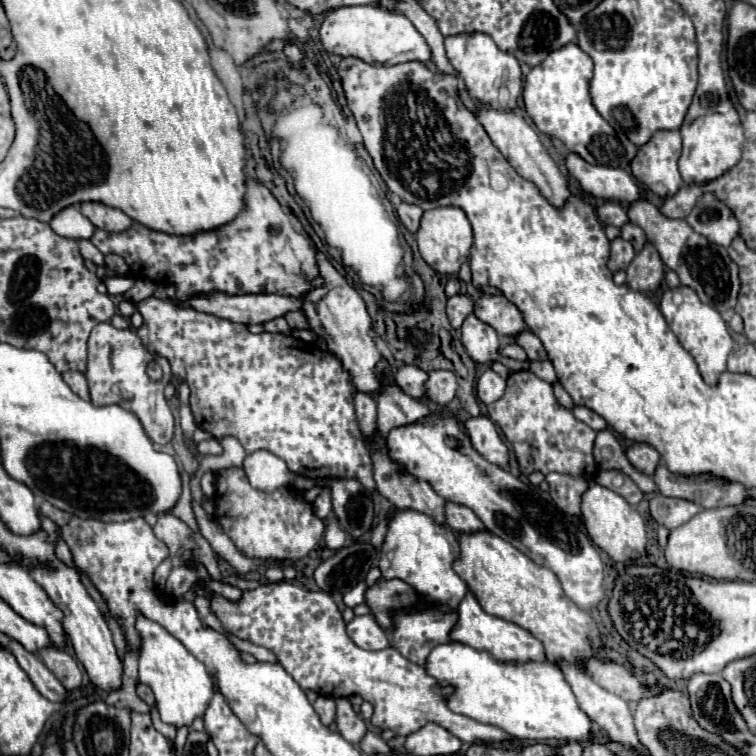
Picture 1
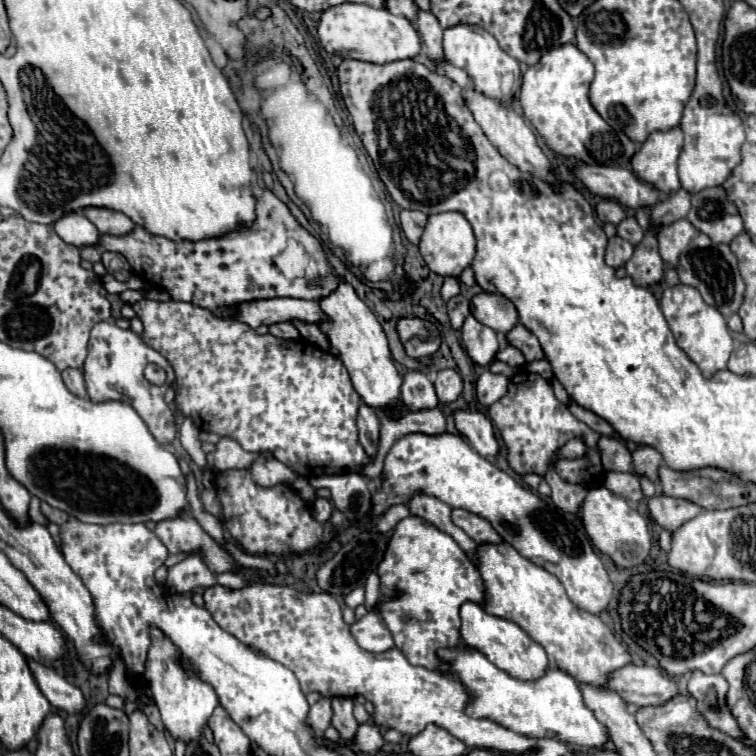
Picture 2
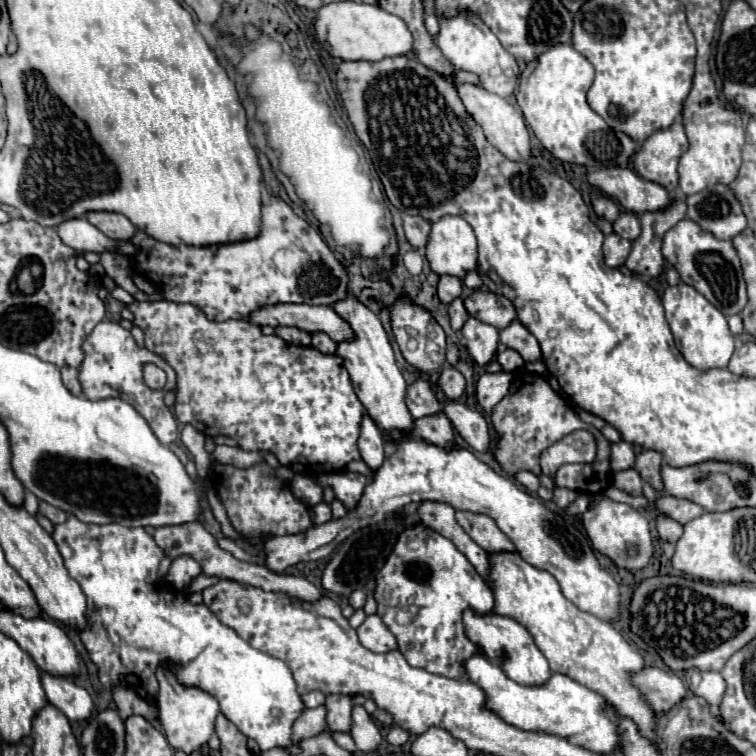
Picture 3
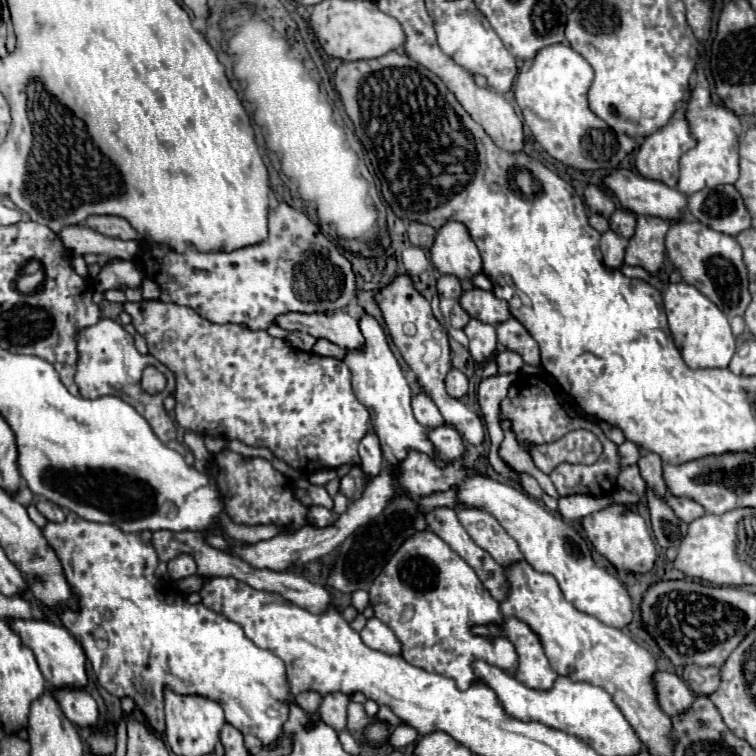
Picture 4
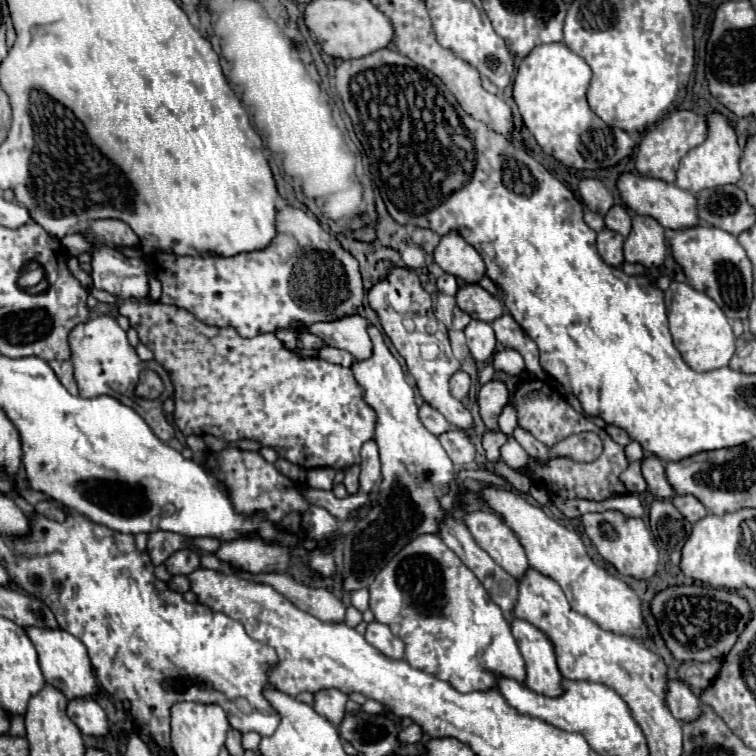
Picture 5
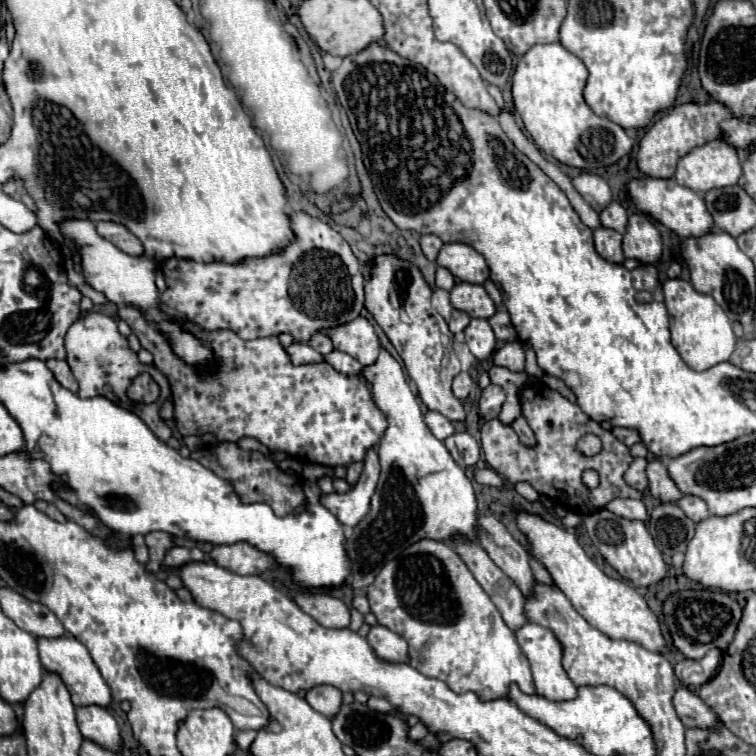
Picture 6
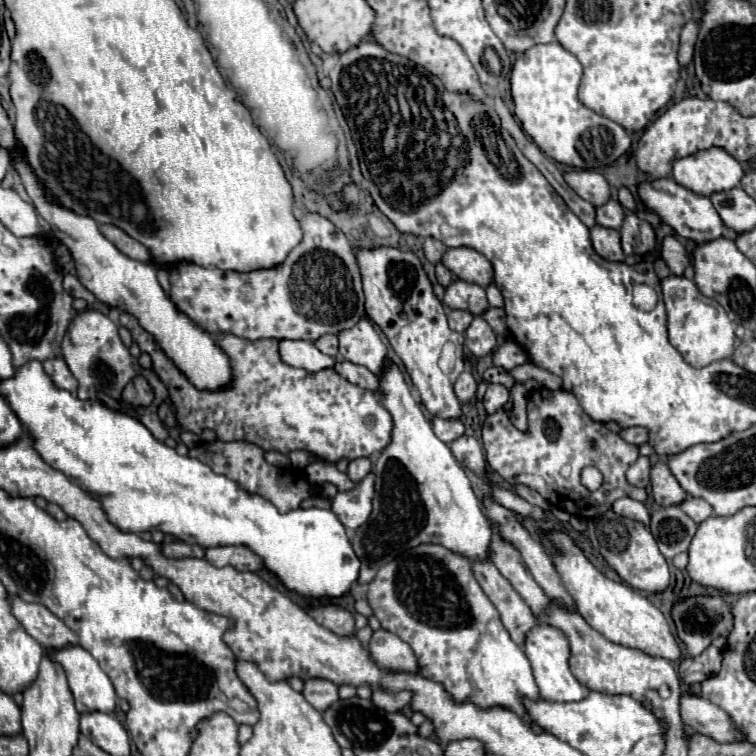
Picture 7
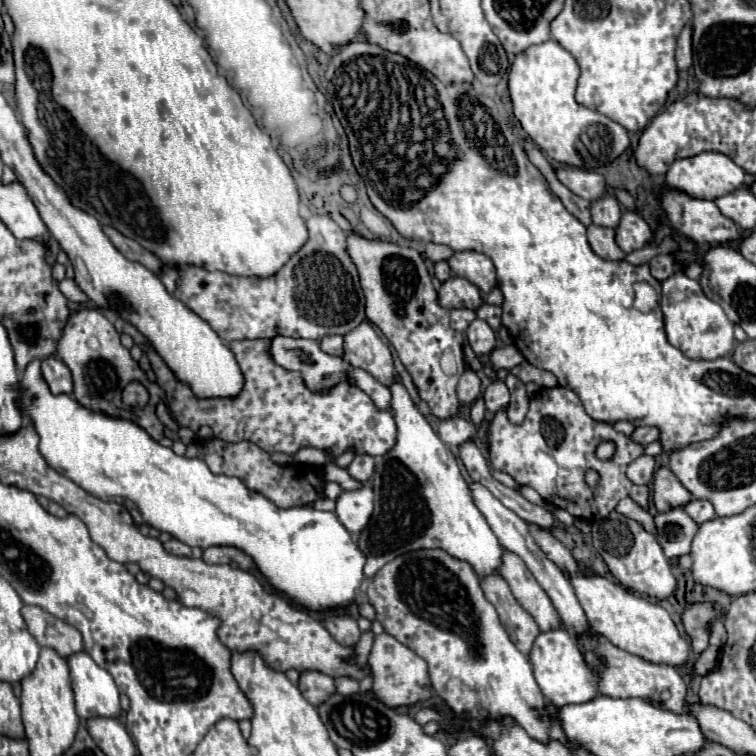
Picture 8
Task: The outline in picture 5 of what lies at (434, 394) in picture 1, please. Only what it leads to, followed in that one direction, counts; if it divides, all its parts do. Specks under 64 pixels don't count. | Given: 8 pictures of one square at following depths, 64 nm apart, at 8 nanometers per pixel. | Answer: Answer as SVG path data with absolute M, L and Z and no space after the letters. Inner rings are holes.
M456 372L452 378L450 378L450 394L458 400L462 400L466 394L468 394L468 388L470 388L470 376L466 372Z

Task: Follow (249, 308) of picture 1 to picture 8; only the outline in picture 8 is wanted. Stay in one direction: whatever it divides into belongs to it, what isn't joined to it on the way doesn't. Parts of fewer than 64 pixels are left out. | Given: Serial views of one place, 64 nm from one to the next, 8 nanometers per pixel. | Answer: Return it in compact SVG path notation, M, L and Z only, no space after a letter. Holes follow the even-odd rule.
M362 322L344 336L344 362L368 370L376 380L390 386L396 380L390 348L380 340L370 322Z

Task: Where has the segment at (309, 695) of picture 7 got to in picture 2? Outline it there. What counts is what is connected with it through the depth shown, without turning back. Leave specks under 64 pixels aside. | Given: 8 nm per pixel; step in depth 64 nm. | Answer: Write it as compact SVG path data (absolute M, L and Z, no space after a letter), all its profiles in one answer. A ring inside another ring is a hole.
M332 698L332 708L334 708L334 718L332 718L332 726L340 732L340 736L344 740L354 740L356 730L358 730L358 722L352 714L352 698Z

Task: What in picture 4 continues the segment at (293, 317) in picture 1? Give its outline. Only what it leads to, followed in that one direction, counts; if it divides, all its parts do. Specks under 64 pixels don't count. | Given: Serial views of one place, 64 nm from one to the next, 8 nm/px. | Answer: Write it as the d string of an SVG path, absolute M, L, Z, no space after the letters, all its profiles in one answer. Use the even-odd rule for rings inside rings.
M318 338L316 340L316 344L312 346L312 350L316 352L316 354L320 354L320 356L332 356L332 358L344 358L344 350L340 348L340 346L336 346L336 344L332 344L330 340L324 340L324 338Z

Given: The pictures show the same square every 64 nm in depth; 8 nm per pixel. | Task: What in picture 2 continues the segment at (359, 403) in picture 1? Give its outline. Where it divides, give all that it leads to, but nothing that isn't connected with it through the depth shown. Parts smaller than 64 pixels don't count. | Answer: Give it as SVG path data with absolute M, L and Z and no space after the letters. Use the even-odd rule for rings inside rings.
M360 404L358 408L358 430L360 430L360 444L364 446L368 456L376 456L378 438L380 438L380 418L376 408L368 408L368 404Z

